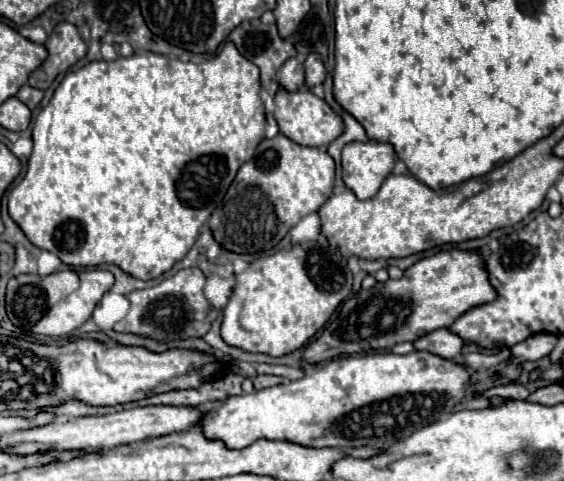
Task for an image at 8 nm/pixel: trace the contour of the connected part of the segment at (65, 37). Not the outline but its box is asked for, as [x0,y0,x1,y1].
[29,22,87,90]

